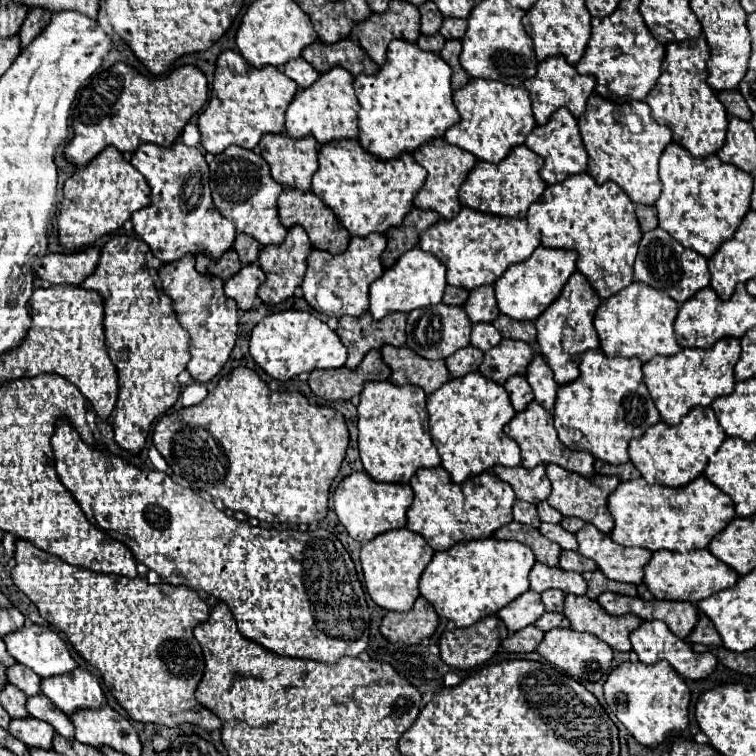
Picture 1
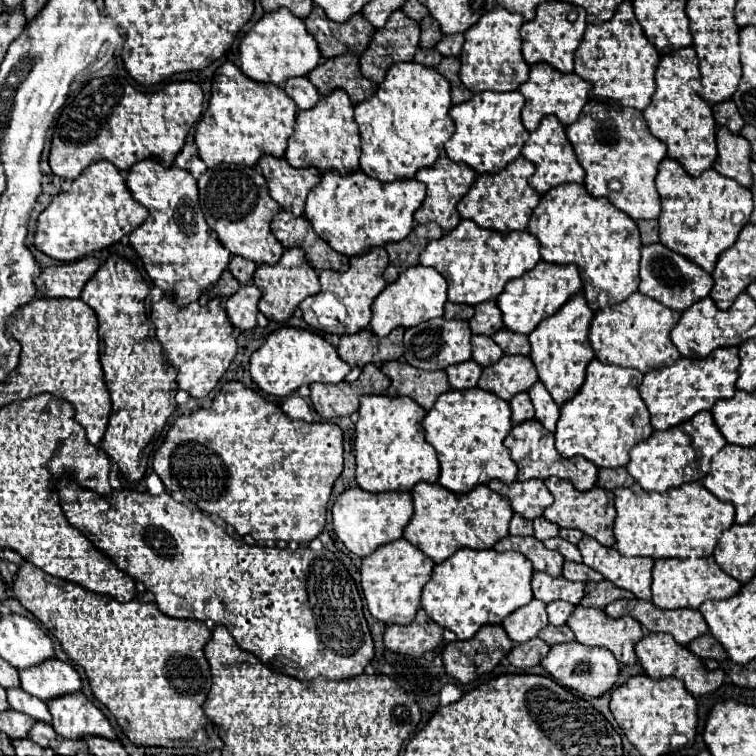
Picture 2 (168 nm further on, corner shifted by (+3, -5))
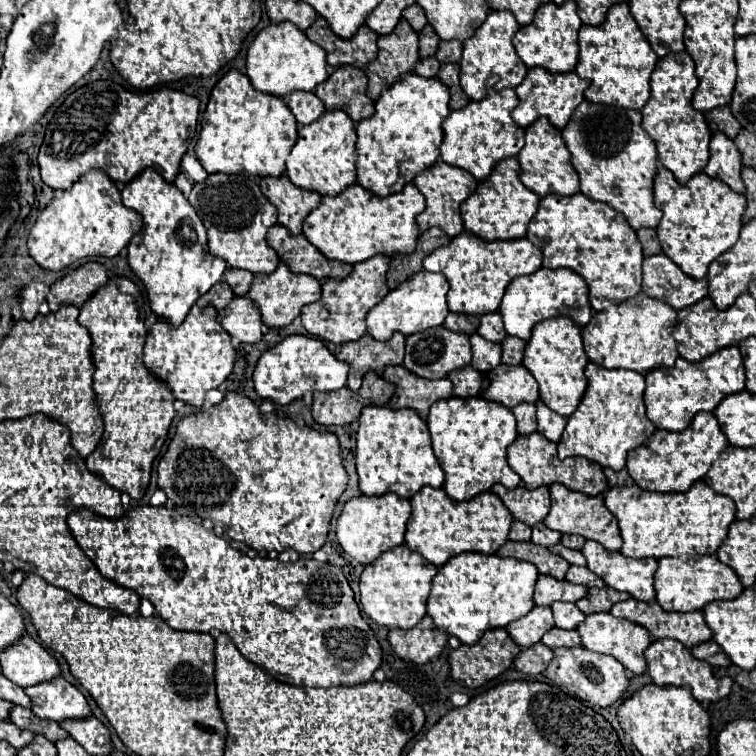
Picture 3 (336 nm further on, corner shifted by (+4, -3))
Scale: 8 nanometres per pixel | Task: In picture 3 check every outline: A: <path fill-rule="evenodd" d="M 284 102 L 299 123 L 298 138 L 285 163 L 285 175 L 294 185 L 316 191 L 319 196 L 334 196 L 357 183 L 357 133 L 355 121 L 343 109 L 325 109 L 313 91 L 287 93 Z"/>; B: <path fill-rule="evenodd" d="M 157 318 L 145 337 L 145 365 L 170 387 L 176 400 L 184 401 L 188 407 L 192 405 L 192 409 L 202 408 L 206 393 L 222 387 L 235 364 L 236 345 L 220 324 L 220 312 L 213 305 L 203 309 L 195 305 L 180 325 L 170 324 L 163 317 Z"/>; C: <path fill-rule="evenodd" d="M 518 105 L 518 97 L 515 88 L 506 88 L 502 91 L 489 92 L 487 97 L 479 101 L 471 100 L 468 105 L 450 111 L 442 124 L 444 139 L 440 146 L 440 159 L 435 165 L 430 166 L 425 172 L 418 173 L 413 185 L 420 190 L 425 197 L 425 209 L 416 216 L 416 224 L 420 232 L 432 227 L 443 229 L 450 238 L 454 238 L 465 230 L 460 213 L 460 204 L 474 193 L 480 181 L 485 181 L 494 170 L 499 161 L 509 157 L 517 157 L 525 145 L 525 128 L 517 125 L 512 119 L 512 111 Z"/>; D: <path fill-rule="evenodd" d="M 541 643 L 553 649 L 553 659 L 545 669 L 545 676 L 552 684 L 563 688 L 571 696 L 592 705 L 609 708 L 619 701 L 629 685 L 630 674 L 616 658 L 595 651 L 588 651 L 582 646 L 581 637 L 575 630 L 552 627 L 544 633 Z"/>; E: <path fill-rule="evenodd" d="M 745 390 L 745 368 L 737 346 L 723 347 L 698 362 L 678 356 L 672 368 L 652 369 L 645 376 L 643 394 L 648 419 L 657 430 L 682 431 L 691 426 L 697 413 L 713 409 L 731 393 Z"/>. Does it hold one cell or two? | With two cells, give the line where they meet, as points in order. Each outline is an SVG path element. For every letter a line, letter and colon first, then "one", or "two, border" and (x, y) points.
A: two, border (327, 110), (324, 110), (314, 120), (299, 126)
B: one
C: two, border (439, 159), (467, 170), (478, 182)
D: two, border (581, 646), (559, 646), (553, 650)
E: one

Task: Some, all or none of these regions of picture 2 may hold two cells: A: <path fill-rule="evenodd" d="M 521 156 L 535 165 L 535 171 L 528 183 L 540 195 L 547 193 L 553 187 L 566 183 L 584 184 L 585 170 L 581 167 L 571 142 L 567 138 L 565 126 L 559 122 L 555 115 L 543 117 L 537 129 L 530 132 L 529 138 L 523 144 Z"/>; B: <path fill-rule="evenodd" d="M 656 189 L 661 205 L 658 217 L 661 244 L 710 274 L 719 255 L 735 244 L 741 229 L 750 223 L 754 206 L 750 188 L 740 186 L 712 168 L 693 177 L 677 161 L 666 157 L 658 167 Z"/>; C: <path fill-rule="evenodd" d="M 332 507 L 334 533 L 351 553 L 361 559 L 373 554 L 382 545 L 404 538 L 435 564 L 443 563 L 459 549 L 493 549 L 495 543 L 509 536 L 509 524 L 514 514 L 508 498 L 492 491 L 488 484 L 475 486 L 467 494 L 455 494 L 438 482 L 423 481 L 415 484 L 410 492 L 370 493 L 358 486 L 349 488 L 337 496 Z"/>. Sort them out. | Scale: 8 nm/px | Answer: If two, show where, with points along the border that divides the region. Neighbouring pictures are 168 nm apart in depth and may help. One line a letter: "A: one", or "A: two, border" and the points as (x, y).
A: one
B: one
C: two, border (410, 492), (413, 512), (404, 526), (402, 531), (403, 537)

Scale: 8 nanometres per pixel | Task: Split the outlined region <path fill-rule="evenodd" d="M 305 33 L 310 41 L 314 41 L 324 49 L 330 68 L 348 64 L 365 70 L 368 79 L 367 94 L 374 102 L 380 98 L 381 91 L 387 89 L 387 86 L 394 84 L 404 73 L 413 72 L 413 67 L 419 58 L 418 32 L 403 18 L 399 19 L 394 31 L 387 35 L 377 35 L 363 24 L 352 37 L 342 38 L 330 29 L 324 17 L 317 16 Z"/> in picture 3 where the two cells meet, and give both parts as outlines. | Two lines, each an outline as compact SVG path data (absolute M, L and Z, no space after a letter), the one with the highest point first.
M317 16L305 33L310 41L324 49L328 66L332 69L348 64L365 70L378 52L379 35L366 24L360 25L352 37L342 38L330 29L324 17Z
M399 19L394 31L379 35L378 52L365 67L368 79L367 94L376 102L381 91L394 84L404 73L413 72L419 58L418 32L406 19Z

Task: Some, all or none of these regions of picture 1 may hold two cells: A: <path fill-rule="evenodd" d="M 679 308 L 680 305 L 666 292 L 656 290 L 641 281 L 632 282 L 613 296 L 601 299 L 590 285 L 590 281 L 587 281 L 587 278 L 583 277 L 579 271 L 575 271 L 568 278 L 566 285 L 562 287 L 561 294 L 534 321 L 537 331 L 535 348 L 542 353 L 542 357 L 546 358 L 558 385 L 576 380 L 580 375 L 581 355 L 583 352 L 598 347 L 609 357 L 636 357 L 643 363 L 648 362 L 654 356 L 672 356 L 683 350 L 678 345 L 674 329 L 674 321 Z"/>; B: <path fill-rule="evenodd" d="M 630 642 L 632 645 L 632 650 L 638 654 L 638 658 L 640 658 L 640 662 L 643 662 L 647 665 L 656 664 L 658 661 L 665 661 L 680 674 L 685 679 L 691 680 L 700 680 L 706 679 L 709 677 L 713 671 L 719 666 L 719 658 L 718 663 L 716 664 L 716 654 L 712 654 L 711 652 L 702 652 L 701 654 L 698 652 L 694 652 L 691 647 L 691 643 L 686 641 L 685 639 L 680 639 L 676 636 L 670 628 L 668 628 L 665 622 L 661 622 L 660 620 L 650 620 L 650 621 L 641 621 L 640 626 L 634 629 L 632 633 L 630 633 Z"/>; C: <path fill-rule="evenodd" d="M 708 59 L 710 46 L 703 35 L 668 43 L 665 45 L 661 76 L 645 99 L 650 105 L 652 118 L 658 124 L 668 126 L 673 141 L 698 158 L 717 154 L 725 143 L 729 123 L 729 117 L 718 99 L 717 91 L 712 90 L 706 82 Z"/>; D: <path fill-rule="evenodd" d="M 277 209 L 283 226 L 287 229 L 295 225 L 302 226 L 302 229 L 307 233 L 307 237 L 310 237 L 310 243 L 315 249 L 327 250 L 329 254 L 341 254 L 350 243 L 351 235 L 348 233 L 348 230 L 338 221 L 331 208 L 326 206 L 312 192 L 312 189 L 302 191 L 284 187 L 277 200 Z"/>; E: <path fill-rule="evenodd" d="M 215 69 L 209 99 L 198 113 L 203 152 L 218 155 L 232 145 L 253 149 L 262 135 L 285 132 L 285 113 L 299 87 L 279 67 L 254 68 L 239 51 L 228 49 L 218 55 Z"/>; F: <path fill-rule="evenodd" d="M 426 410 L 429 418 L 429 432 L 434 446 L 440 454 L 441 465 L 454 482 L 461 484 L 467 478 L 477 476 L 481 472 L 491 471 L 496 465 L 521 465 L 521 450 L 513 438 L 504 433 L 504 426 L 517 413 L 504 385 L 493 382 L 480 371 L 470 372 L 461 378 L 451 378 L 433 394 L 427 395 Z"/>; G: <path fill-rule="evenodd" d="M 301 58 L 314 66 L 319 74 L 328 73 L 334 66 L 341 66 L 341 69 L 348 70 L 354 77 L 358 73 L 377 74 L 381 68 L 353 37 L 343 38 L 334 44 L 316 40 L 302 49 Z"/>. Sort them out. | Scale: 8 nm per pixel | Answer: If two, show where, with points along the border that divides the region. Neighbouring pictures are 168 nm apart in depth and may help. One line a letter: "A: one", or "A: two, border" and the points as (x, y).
A: two, border (603, 299), (596, 308), (592, 319), (600, 346)
B: one
C: one
D: one
E: one
F: one
G: one

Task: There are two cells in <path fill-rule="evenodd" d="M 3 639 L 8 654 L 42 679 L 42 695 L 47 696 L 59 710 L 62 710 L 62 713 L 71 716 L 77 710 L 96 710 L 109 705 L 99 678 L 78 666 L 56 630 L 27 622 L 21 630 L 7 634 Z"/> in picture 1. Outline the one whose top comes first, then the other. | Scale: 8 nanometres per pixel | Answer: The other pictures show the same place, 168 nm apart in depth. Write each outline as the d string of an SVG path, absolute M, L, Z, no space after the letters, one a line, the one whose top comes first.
M27 622L24 627L21 627L21 630L14 631L13 634L7 634L3 639L8 654L15 658L17 663L30 668L40 679L71 674L73 670L79 667L76 660L70 656L71 653L68 651L69 648L65 641L54 629Z
M81 667L71 674L42 679L41 692L71 716L77 710L96 710L109 705L99 678Z

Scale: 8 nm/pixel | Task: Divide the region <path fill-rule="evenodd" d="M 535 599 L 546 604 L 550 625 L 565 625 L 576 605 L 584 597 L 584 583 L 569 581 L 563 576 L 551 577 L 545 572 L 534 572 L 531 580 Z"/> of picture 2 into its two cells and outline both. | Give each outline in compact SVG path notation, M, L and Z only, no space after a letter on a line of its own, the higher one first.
M534 572L531 585L534 598L545 604L562 600L576 606L584 597L584 583L569 581L563 576L555 578L545 572Z
M551 601L551 603L546 604L546 610L548 613L548 620L550 625L555 625L559 627L565 625L575 606L568 601Z

